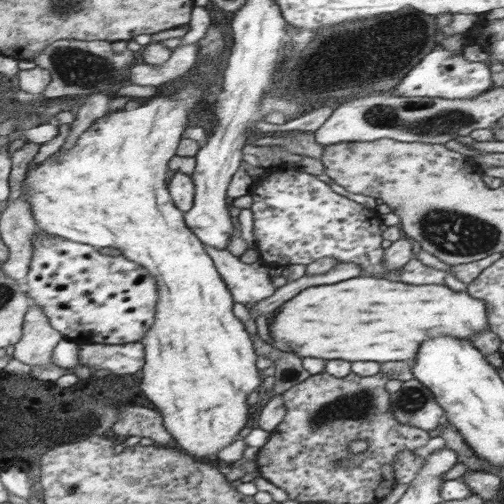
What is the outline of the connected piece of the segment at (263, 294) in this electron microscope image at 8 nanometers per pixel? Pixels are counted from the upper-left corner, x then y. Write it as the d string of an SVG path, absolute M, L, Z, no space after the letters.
M206 246L208 253L213 257L217 270L227 283L236 302L245 305L256 305L276 292L270 284L270 276L266 264L256 262L244 264L232 252Z

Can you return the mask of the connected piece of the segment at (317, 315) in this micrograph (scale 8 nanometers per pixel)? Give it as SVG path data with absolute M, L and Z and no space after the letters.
M359 274L352 280L344 280L330 286L312 286L284 302L278 314L269 324L272 346L282 352L298 354L300 358L322 360L372 360L372 362L398 362L412 360L418 352L418 344L426 338L450 334L468 340L474 332L490 329L488 303L470 298L466 292L454 292L446 286L412 286L392 278L362 278Z

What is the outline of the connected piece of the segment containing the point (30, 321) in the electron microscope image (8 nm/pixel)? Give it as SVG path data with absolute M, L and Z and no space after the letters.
M34 303L25 314L23 336L14 345L13 360L24 364L55 366L52 363L53 349L65 338L56 332L49 323L43 310Z

